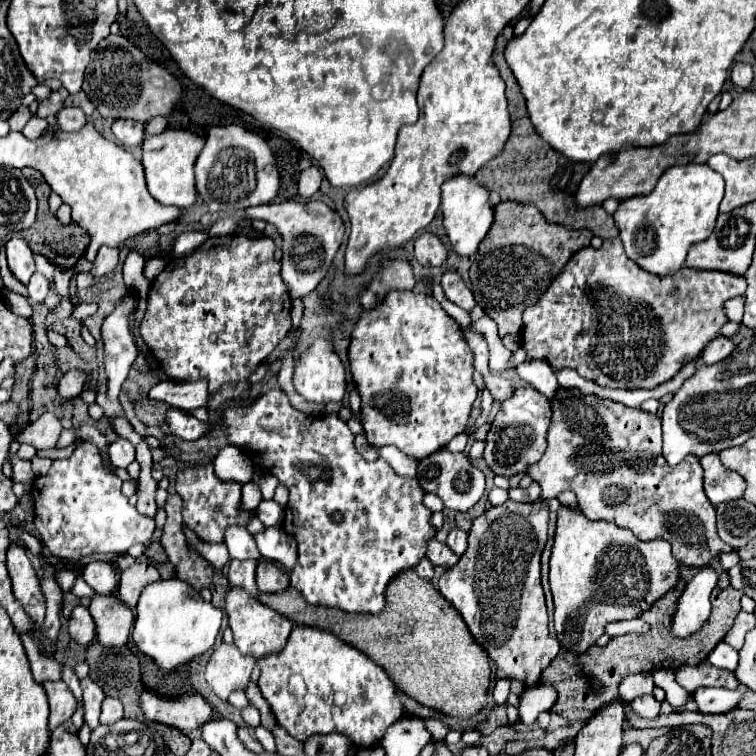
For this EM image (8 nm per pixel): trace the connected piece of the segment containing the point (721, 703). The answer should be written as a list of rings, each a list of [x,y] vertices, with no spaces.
[[[738,686],[738,690],[724,690],[724,688],[698,688],[692,692],[692,702],[700,712],[706,714],[722,714],[740,702],[744,694],[744,686]]]

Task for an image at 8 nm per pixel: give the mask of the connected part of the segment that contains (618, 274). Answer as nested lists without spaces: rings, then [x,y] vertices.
[[[612,238],[604,240],[598,250],[592,246],[578,250],[554,278],[540,302],[524,312],[522,346],[528,358],[544,358],[554,368],[572,368],[598,386],[654,390],[674,378],[688,362],[700,358],[704,346],[716,338],[720,328],[728,322],[724,302],[744,292],[746,278],[728,272],[684,268],[664,278],[652,276],[624,254],[620,238]]]

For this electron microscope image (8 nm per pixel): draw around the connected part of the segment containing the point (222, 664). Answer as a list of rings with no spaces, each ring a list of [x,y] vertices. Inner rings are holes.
[[[222,642],[206,666],[206,682],[218,698],[228,700],[234,690],[246,690],[254,664],[256,660],[242,656],[234,644]]]

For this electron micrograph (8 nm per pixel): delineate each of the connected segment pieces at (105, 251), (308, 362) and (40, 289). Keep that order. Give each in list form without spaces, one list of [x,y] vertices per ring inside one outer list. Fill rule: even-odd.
[[[102,246],[96,254],[96,260],[92,262],[92,270],[90,274],[94,278],[100,278],[100,276],[106,276],[110,274],[118,264],[118,248],[108,248],[108,246]]]
[[[316,338],[300,356],[294,368],[294,388],[314,404],[342,402],[346,398],[344,366],[332,350],[332,342]]]
[[[36,272],[36,274],[30,278],[30,282],[28,282],[30,300],[32,300],[32,302],[44,302],[48,290],[50,290],[50,282],[48,282],[42,274]]]

